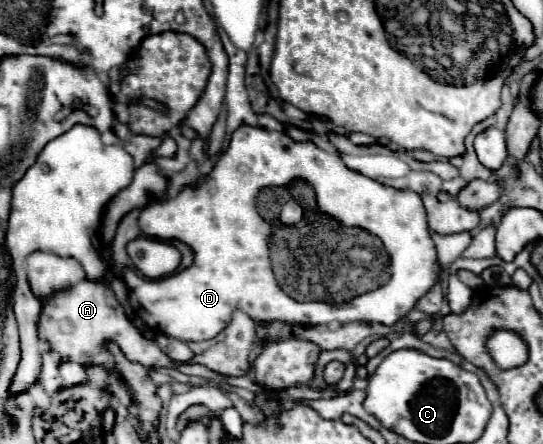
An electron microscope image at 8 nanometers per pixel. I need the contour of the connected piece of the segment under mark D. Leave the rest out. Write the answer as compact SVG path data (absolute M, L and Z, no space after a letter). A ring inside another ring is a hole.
M239 127L239 131L233 133L229 149L221 155L221 159L215 163L213 171L209 173L209 179L201 183L201 187L183 189L175 199L163 197L161 201L151 201L139 217L139 229L147 237L155 237L161 241L183 241L193 247L195 261L189 269L183 269L181 273L173 273L163 279L149 279L141 275L135 269L125 267L123 269L123 281L129 291L129 303L135 311L135 315L153 331L163 333L181 341L205 341L213 339L219 331L227 327L231 321L233 309L241 309L247 315L251 315L257 323L271 323L271 321L287 321L287 323L303 323L303 325L329 325L333 321L339 323L351 323L351 321L365 321L365 323L383 323L393 325L395 321L403 319L417 299L429 291L429 287L435 283L439 271L437 271L437 253L435 245L431 241L429 229L427 229L427 211L415 191L409 189L395 189L389 185L383 185L371 177L365 177L353 169L349 169L339 153L327 153L319 149L311 141L295 141L287 133L279 131L267 131L263 127ZM293 179L303 179L313 185L317 193L317 205L323 215L335 217L347 227L359 225L361 229L377 235L391 259L391 279L369 293L357 295L349 303L333 305L325 301L309 301L299 303L293 301L289 295L283 293L281 285L275 279L271 259L269 259L269 235L275 229L275 223L265 221L257 209L255 199L257 193L265 185L289 185Z

